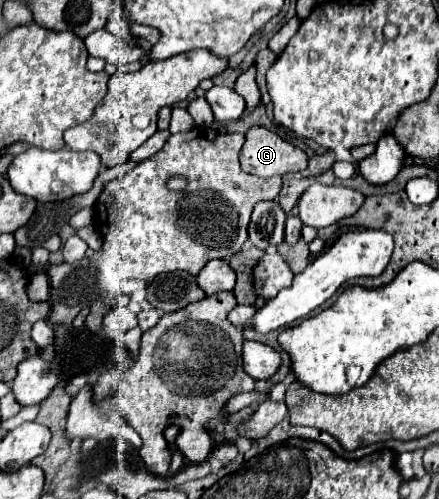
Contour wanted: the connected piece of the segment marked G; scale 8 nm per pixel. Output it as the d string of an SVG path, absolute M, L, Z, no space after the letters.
M252 126L246 132L240 164L244 172L268 178L302 172L308 166L308 156L294 144L282 140L276 132L262 126Z

